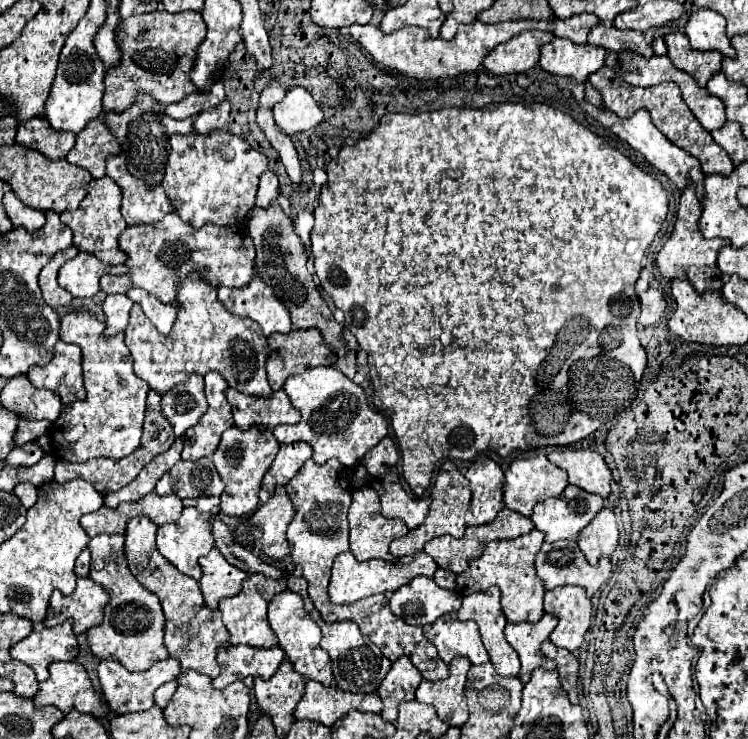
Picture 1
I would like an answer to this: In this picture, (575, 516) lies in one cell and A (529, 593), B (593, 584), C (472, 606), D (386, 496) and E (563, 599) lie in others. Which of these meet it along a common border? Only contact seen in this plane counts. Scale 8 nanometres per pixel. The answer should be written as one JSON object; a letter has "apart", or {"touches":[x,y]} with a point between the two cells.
{"A":{"touches":[540,531]},"B":{"touches":[559,539]},"C":"apart","D":"apart","E":"apart"}

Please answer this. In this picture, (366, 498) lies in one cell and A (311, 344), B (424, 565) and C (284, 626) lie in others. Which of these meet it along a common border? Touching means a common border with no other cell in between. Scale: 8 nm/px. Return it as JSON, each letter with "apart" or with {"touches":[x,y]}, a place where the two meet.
{"A":"apart","B":{"touches":[371,559]},"C":"apart"}

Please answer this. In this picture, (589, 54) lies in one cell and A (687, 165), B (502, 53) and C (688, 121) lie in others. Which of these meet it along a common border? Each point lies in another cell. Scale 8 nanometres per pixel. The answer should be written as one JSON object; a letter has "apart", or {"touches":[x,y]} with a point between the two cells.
{"A":{"touches":[576,81]},"B":{"touches":[542,46]},"C":{"touches":[593,72]}}

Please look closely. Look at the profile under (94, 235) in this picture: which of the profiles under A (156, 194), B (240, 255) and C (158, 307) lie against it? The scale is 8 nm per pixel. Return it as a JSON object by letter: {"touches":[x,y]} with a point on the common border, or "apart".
{"A":{"touches":[121,197]},"B":{"touches":[119,247]},"C":"apart"}

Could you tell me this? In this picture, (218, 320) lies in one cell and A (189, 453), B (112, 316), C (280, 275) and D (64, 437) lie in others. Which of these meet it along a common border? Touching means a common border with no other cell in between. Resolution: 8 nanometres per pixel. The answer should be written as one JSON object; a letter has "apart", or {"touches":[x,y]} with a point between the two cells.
{"A":{"touches":[220,374]},"B":{"touches":[128,317]},"C":"apart","D":{"touches":[132,363]}}

